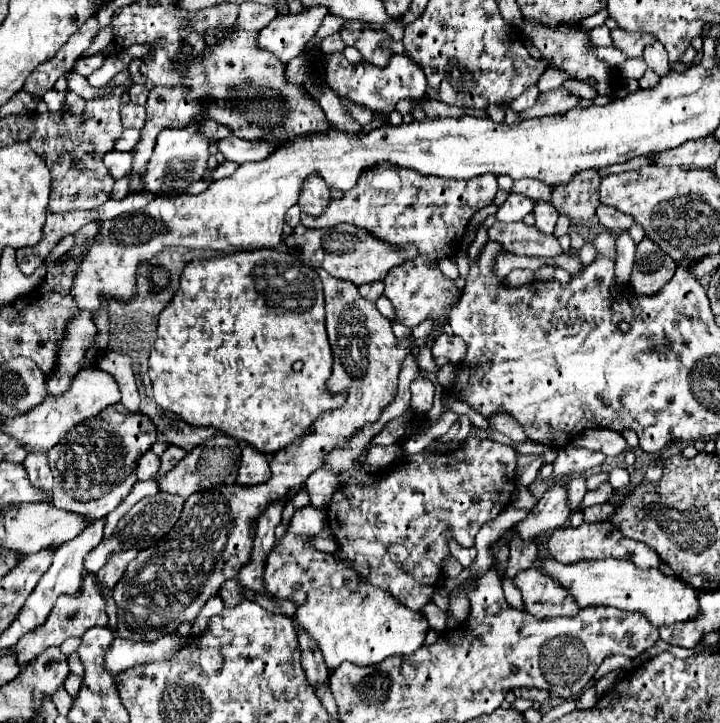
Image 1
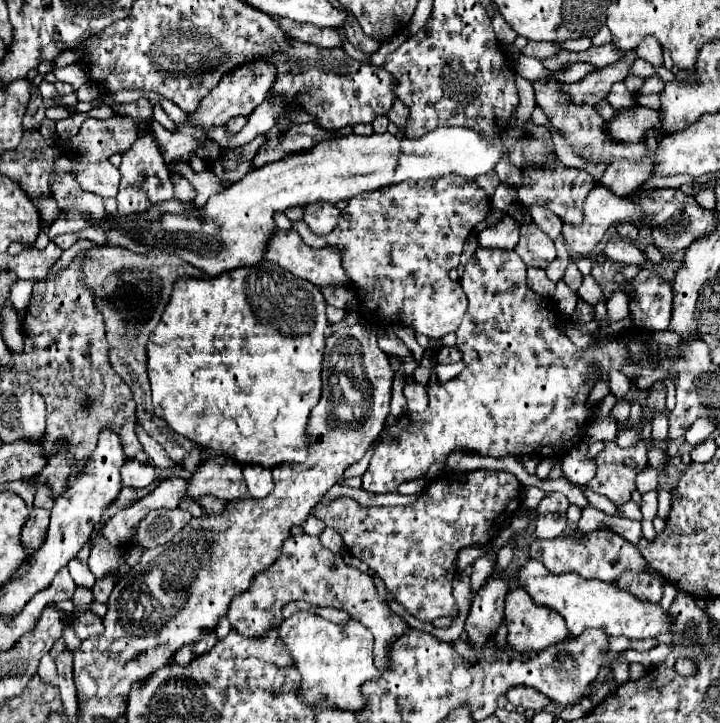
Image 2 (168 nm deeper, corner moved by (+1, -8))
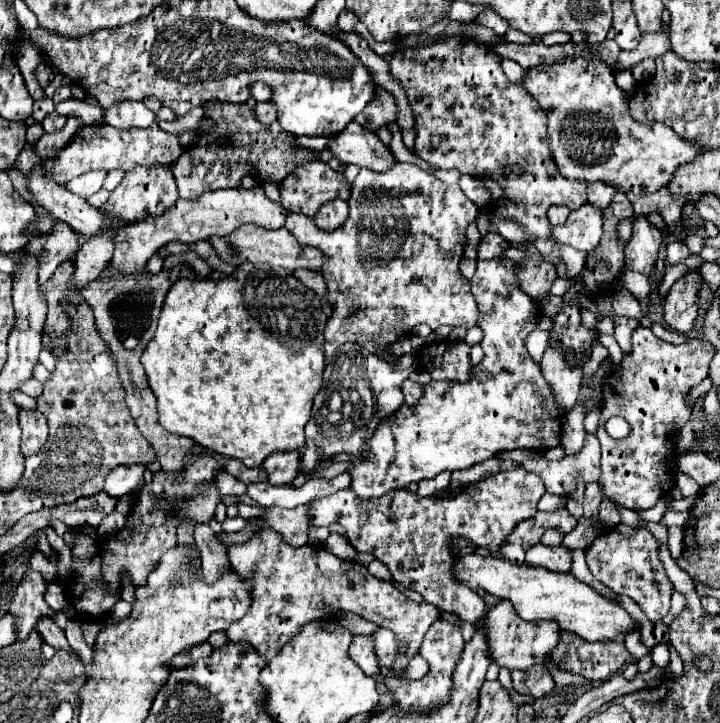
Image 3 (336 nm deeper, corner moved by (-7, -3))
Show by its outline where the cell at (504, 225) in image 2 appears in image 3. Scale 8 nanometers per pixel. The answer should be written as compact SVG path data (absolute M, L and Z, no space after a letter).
M486 234L482 236L482 242L478 246L478 260L494 260L500 256L500 252L508 248L506 240L496 236L496 234Z

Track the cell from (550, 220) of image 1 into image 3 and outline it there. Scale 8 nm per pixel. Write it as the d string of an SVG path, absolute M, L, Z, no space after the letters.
M550 206L548 208L548 220L550 220L552 226L558 226L558 224L566 222L568 214L570 214L570 210L566 206Z

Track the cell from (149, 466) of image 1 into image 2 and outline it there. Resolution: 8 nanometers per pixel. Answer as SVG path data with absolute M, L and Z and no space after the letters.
M128 459L122 467L122 483L126 487L148 487L156 479L156 471L152 463L140 463L136 459Z

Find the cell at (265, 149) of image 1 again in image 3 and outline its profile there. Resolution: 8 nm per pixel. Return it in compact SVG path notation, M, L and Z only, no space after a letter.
M350 122L346 130L336 134L328 150L340 162L356 164L372 172L386 172L396 164L392 150L382 144L382 140L374 132L358 126L356 122Z

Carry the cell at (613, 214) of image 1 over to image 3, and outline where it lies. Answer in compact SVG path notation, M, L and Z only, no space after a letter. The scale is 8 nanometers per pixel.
M644 214L634 216L632 220L632 236L626 244L626 268L650 274L658 260L658 246L660 246L660 230L648 222Z

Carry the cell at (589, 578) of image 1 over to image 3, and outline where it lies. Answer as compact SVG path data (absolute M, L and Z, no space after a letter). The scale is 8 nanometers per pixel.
M466 554L464 558L458 558L454 562L452 574L458 582L466 584L470 590L478 592L484 590L500 600L510 600L518 612L518 616L526 622L532 620L554 620L560 630L568 630L578 634L580 638L588 640L588 642L598 642L598 640L608 640L614 638L614 634L618 634L618 630L622 632L630 632L636 622L628 616L628 612L620 606L616 606L612 600L602 598L598 592L594 592L588 584L576 580L572 574L550 574L550 570L530 570L530 566L522 564L522 566L514 566L510 560L504 558L490 558L490 556L480 556L480 554Z

